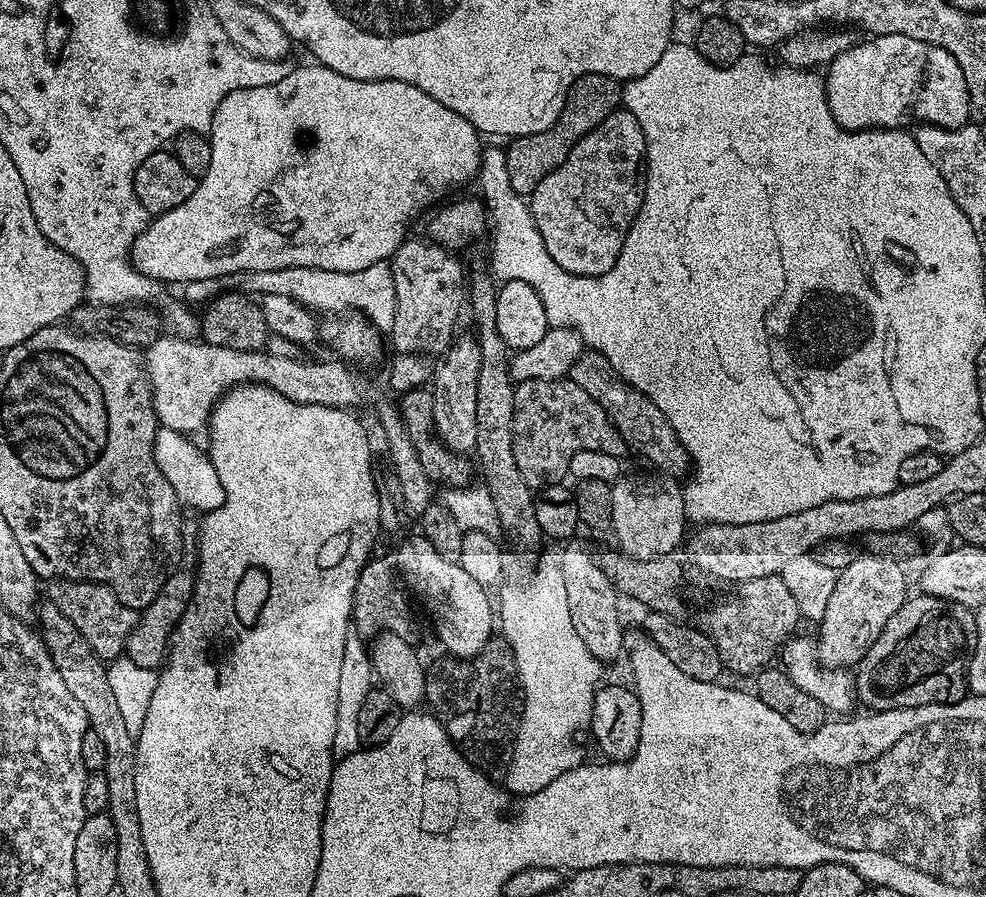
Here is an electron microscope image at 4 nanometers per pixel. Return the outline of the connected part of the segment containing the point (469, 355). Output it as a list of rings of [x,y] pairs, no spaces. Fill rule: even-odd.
[[[475,338],[453,339],[444,360],[435,367],[430,380],[432,393],[432,427],[435,435],[452,452],[468,454],[476,447],[478,438],[478,370],[481,366],[480,347]]]

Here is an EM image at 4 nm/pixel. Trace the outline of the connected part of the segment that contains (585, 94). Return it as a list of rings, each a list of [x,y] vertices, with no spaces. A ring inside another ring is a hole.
[[[586,74],[572,83],[565,94],[552,124],[545,132],[518,136],[506,148],[506,171],[510,174],[510,186],[517,194],[530,194],[559,164],[570,154],[570,150],[590,130],[594,130],[612,112],[622,104],[621,81],[606,74]],[[561,107],[561,108],[560,108]]]

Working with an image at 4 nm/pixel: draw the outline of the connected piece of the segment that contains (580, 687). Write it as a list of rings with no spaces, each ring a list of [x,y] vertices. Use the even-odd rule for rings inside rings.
[[[555,559],[538,561],[536,572],[524,572],[517,580],[506,584],[499,589],[498,628],[504,631],[503,643],[516,663],[518,684],[522,689],[522,715],[516,745],[512,748],[512,761],[508,763],[506,787],[513,794],[529,796],[550,786],[550,782],[566,774],[566,770],[574,770],[585,763],[584,736],[586,740],[586,733],[592,727],[592,703],[601,683],[602,664],[586,650],[586,642],[578,638],[578,630],[574,630],[574,622],[570,622],[566,586]]]

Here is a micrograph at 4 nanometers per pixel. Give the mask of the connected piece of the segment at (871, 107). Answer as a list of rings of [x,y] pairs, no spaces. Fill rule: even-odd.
[[[902,34],[873,35],[871,38],[864,39],[868,40],[862,41],[861,44],[860,41],[853,43],[851,48],[835,56],[832,59],[832,63],[827,65],[826,73],[828,72],[828,76],[825,75],[823,77],[824,93],[828,99],[828,105],[841,128],[847,128],[849,132],[863,132],[869,128],[899,128],[904,130],[909,126],[919,124],[933,124],[939,128],[961,128],[963,124],[969,123],[970,109],[968,106],[966,78],[962,78],[962,66],[958,66],[958,62],[954,62],[954,58],[949,52],[934,46],[930,42],[918,42],[918,38],[906,38]]]

